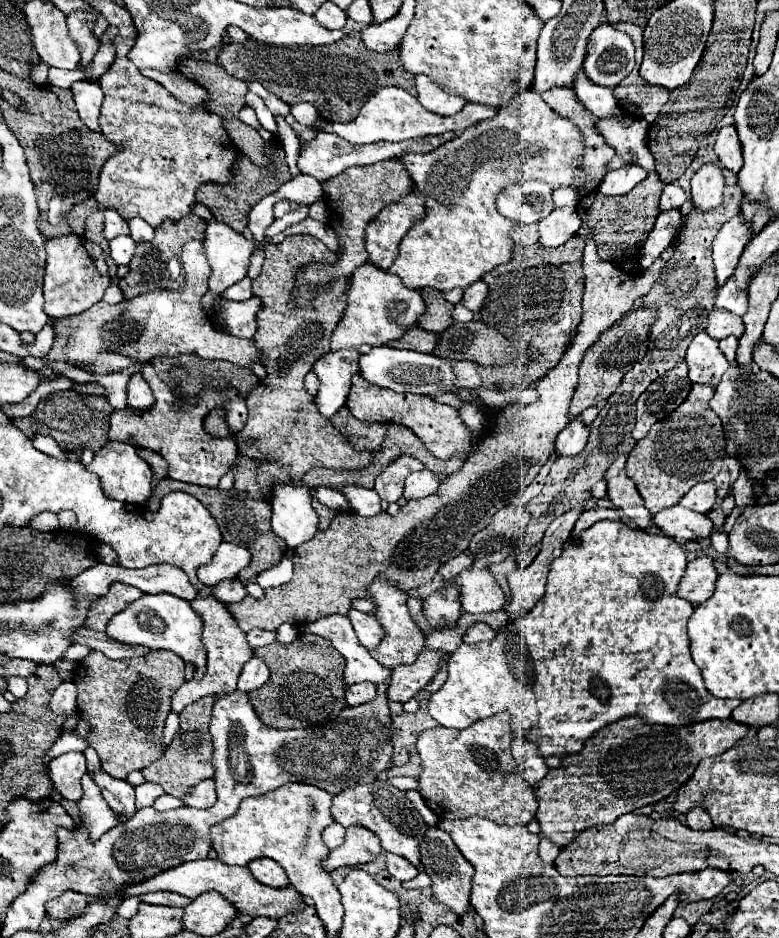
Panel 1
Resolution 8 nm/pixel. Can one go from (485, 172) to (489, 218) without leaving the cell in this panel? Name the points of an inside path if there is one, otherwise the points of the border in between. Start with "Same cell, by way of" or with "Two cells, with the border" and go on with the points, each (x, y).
Same cell, by way of (477, 207)

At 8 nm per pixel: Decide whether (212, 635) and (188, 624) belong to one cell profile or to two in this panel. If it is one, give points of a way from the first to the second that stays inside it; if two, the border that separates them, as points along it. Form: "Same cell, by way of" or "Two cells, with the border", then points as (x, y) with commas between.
Two cells, with the border (189, 600), (190, 607), (192, 607), (194, 613), (200, 617), (203, 623), (201, 638), (206, 650), (206, 657), (208, 657), (205, 674)

